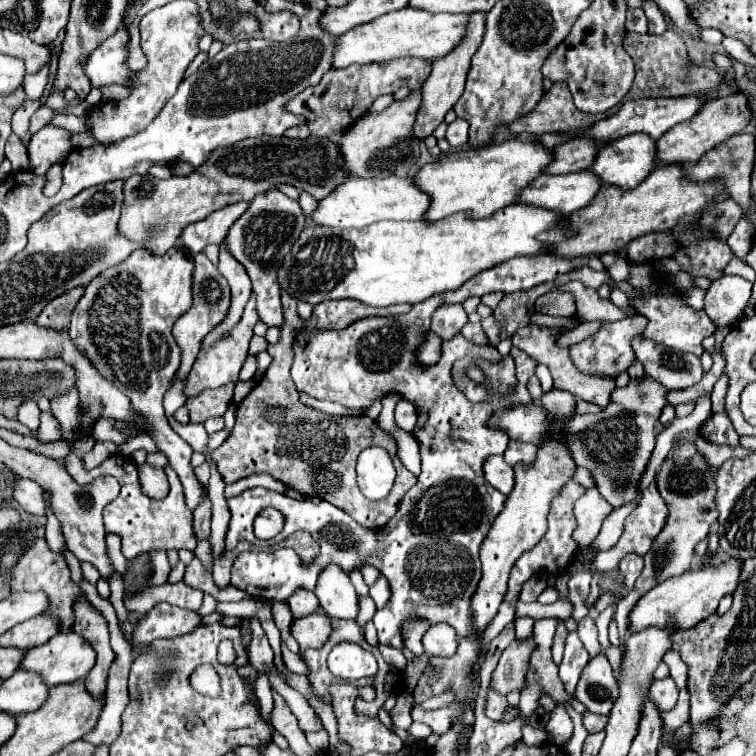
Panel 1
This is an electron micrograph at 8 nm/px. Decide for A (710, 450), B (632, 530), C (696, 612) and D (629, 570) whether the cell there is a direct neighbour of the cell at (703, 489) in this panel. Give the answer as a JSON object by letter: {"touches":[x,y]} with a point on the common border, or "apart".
{"A":{"touches":[702,457]},"B":{"touches":[665,520]},"C":{"touches":[646,593]},"D":{"touches":[638,575]}}

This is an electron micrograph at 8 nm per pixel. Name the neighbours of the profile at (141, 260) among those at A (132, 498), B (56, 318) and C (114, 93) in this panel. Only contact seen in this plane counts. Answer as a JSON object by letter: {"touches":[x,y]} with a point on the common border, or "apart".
{"A":{"touches":[181,485]},"B":{"touches":[75,306]},"C":"apart"}

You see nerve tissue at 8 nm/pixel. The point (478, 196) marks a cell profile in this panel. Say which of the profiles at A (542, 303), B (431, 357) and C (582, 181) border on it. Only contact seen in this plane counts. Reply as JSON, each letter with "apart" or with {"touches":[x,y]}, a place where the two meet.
{"A":"apart","B":"apart","C":{"touches":[527,186]}}

